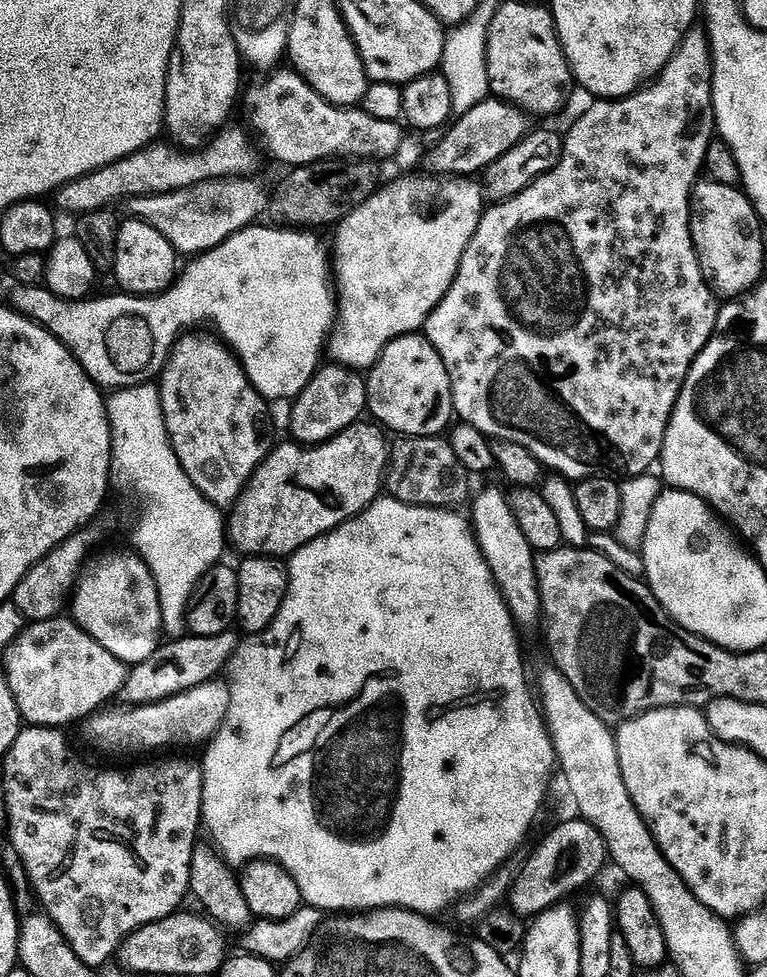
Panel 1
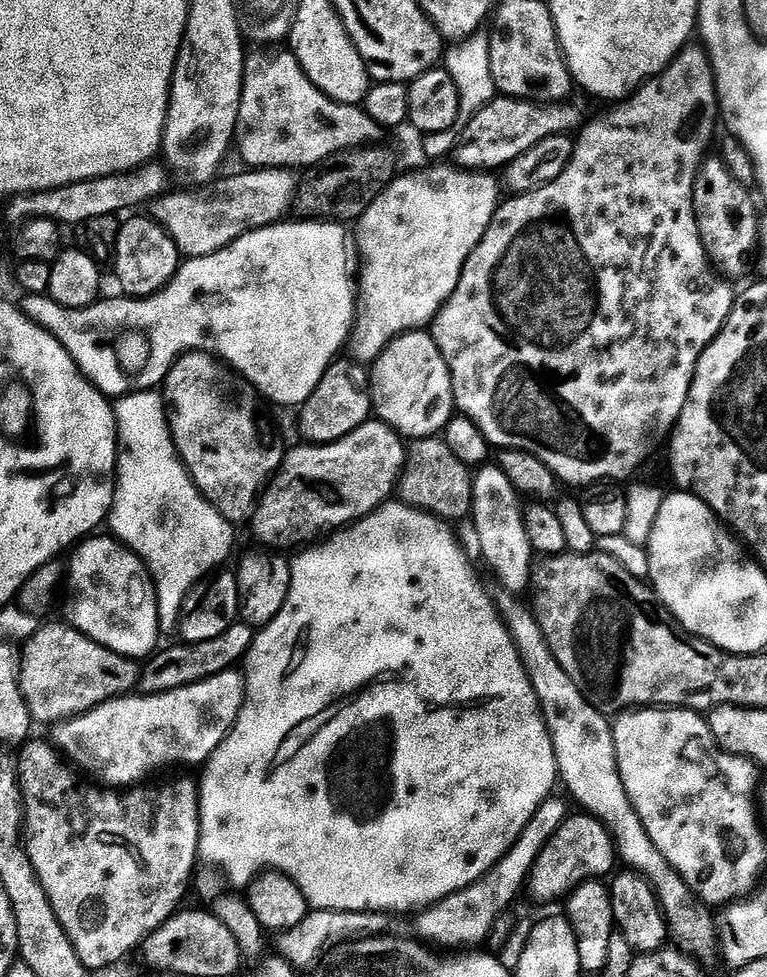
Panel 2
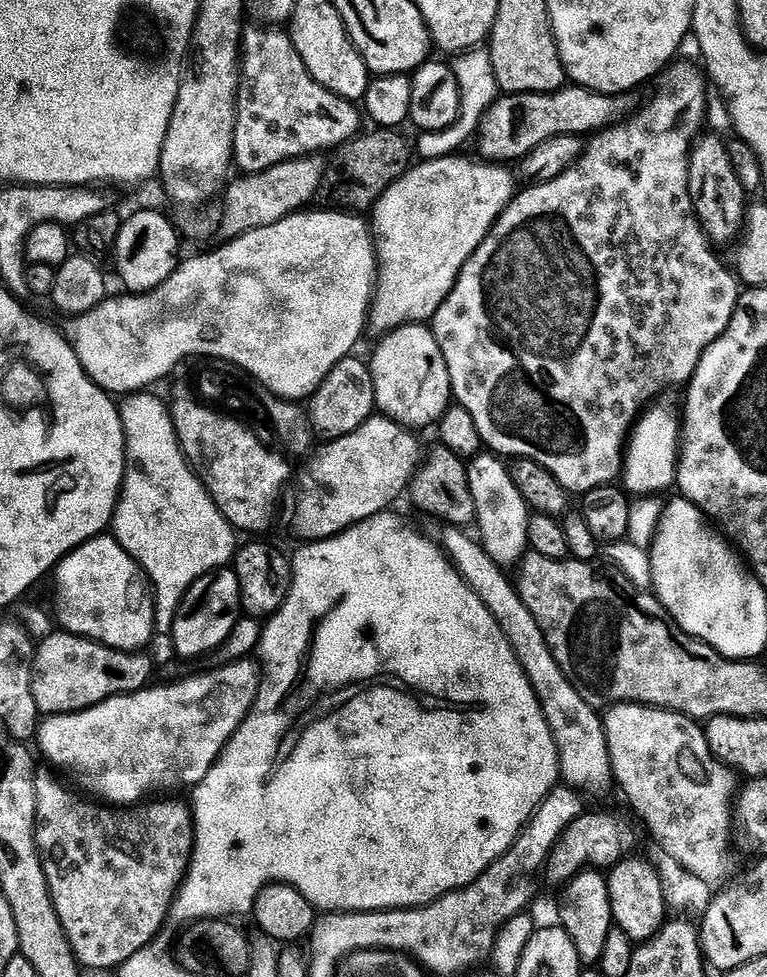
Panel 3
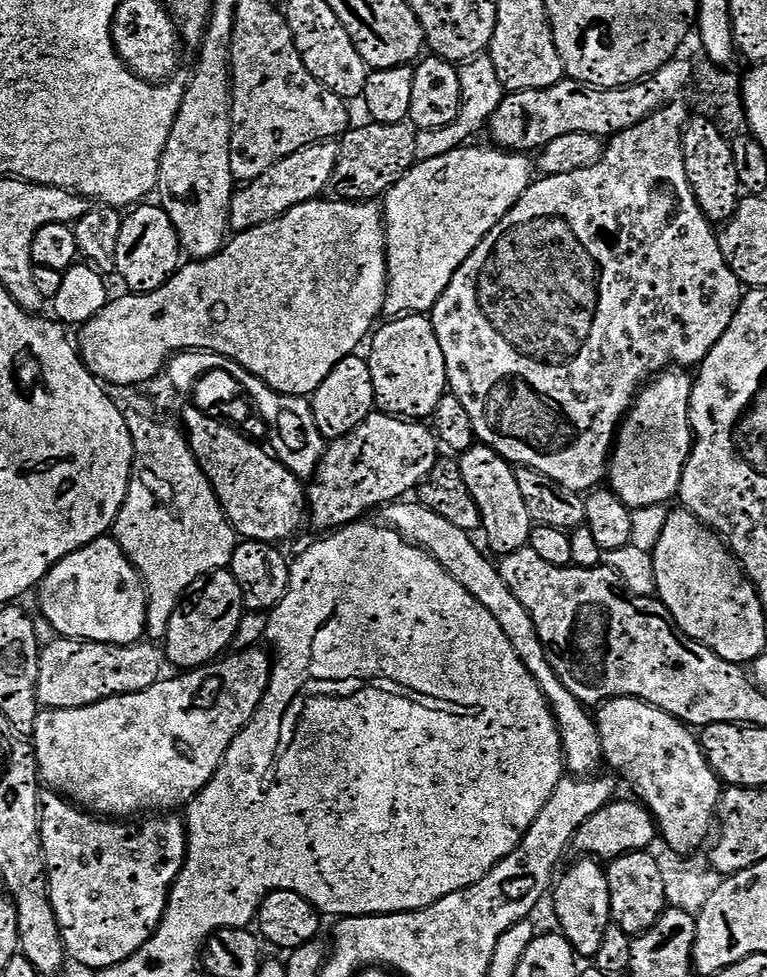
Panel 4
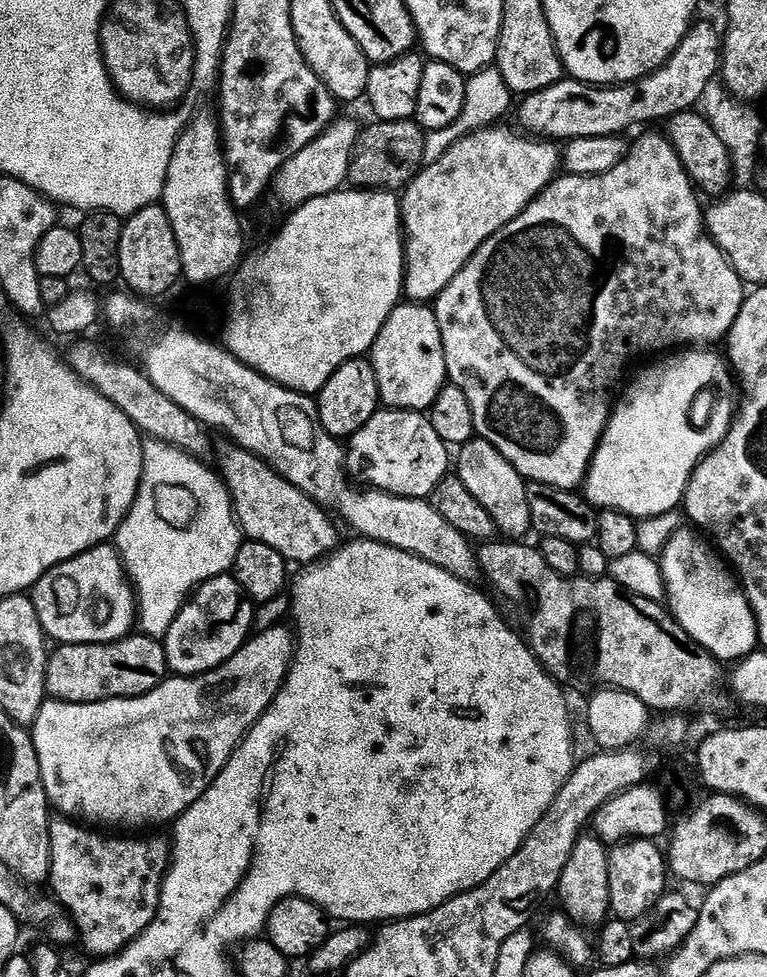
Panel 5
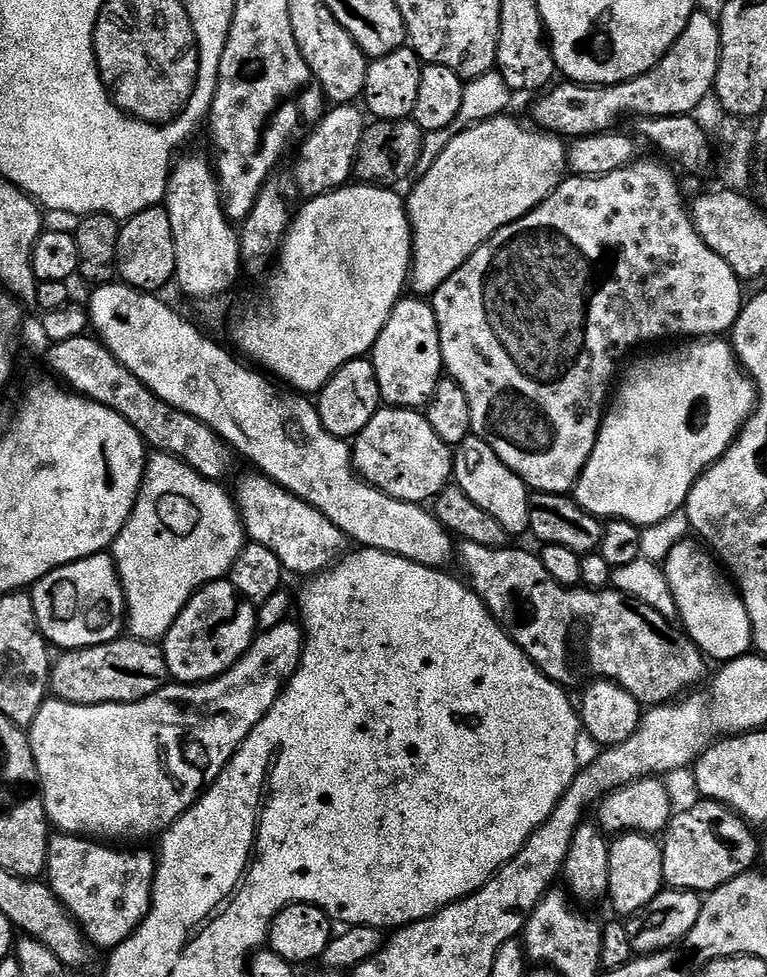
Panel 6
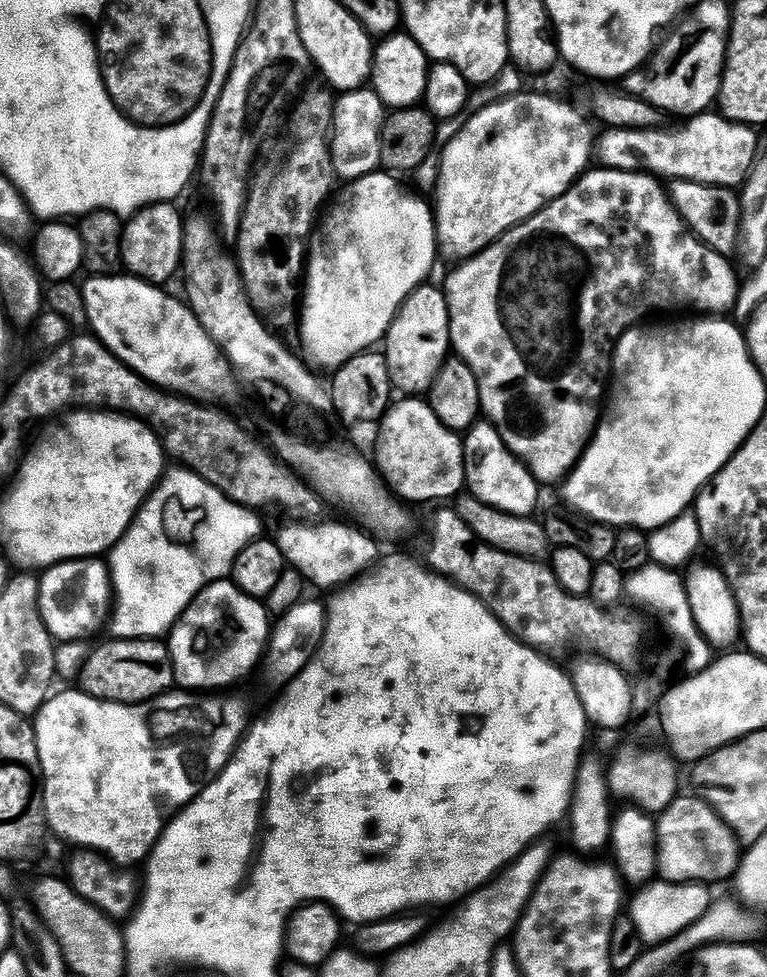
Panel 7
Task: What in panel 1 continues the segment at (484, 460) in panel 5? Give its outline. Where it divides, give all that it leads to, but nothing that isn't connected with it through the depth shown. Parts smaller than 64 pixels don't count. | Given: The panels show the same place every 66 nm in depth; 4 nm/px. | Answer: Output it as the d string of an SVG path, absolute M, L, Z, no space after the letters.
M496 488L486 489L472 504L470 523L474 529L475 540L480 545L480 552L490 566L492 577L500 587L500 593L508 604L513 621L521 629L532 628L535 624L537 627L542 620L540 587L536 577L537 553L532 551L530 542L526 542L526 534L522 534L508 506L505 493L500 493Z

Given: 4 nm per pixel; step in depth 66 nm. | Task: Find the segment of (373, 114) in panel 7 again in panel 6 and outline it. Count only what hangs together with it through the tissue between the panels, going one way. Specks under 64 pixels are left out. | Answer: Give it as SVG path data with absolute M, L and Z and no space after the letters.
M352 104L333 107L325 111L323 120L313 127L316 129L309 134L308 141L300 152L300 161L296 164L296 188L304 198L345 187L353 179L356 156L360 153L360 143L366 127L365 113L357 108Z

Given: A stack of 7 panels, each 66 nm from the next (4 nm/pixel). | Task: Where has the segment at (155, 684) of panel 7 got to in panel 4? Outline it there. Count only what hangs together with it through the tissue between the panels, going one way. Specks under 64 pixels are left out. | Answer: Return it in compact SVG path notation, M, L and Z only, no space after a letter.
M52 638L43 645L36 683L36 702L41 709L85 708L111 696L129 696L154 686L161 679L162 652L152 642L95 644L89 640Z

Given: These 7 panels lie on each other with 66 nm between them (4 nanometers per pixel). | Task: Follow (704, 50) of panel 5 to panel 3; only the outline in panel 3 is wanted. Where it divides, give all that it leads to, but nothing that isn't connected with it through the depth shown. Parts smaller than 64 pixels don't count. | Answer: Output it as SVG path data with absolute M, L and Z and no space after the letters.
M565 86L559 92L543 94L527 92L501 95L480 119L479 155L488 162L519 162L538 146L542 146L542 142L555 136L580 136L584 132L592 134L609 127L613 121L629 111L628 100L629 97L624 94L605 96L603 92L594 92L591 88L579 86Z

